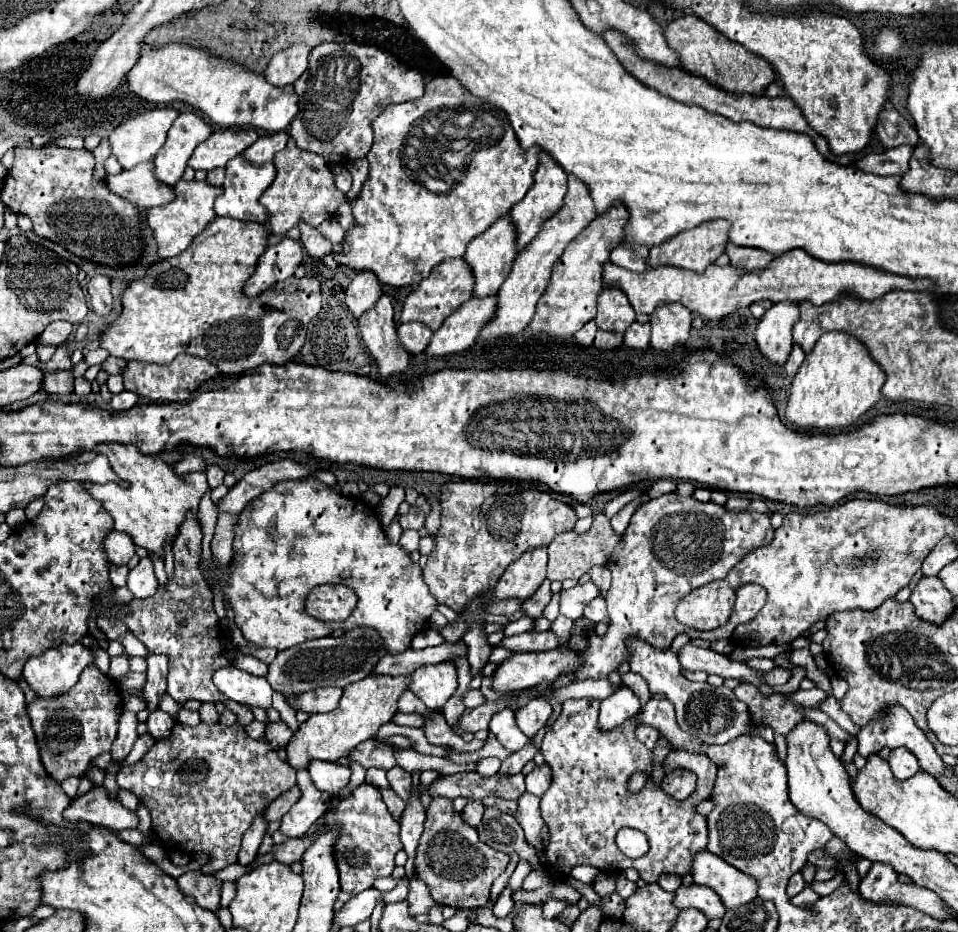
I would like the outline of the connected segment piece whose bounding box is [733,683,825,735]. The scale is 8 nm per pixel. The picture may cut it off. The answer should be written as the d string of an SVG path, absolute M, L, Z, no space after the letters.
M741 683L735 689L737 699L747 703L749 713L753 715L755 729L753 735L761 731L761 725L771 725L775 733L787 735L799 721L803 721L803 711L805 707L817 707L819 701L825 699L825 691L819 687L813 687L809 691L797 691L789 697L781 693L773 695L761 695L757 687L749 683Z

